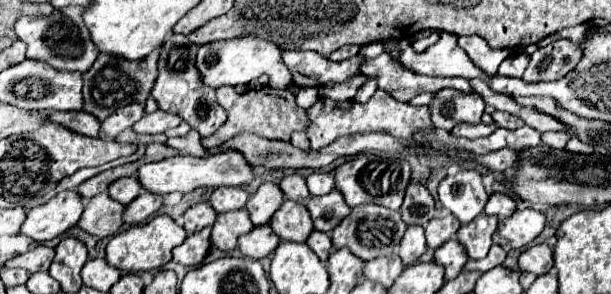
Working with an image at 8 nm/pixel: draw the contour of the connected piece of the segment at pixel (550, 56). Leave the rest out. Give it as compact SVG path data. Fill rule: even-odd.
M556 40L538 48L530 56L530 64L522 76L524 82L552 82L564 78L580 62L582 50L570 40Z

